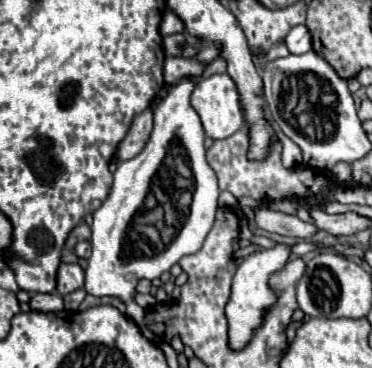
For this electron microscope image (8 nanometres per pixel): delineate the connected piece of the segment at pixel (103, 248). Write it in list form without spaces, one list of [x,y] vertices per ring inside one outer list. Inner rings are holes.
[[[181,77],[177,83],[167,85],[167,95],[159,101],[159,105],[153,111],[153,131],[145,149],[137,157],[119,163],[117,171],[113,173],[111,191],[107,199],[101,203],[101,207],[93,213],[93,225],[91,225],[93,235],[91,235],[89,267],[85,269],[85,291],[95,297],[121,299],[127,307],[127,317],[131,317],[139,325],[143,335],[152,342],[155,334],[145,322],[143,307],[135,303],[135,285],[141,279],[157,279],[161,273],[169,271],[175,263],[179,263],[181,257],[193,255],[203,247],[205,237],[213,227],[217,199],[219,199],[217,177],[205,159],[203,125],[197,111],[189,103],[189,95],[193,93],[193,89],[195,89],[195,81],[191,77]],[[163,179],[169,179],[173,189],[163,189],[161,187]],[[173,191],[187,191],[187,195],[191,197],[189,205],[177,207],[177,197],[173,197]]]

